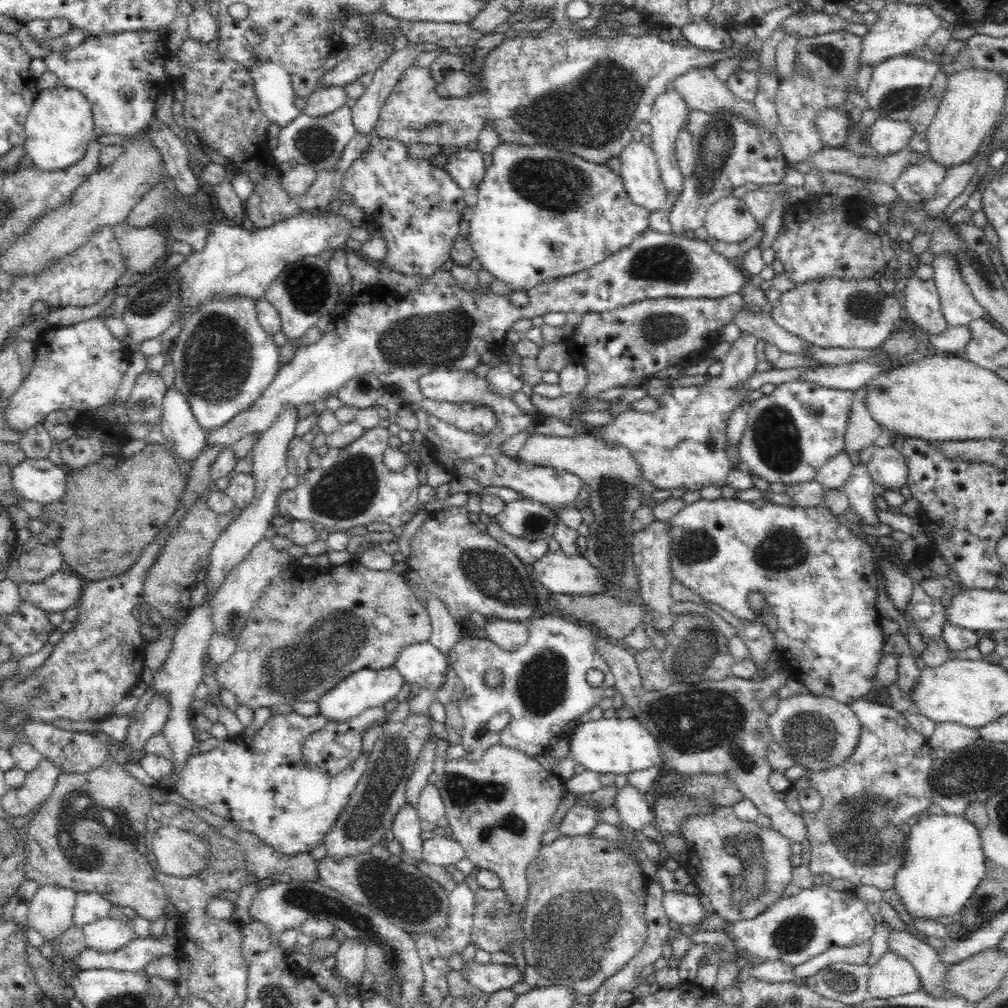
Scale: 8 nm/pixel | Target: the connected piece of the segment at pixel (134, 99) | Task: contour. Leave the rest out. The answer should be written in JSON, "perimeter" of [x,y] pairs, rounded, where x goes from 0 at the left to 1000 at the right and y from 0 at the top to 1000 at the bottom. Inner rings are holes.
{"perimeter":[[[134,30],[112,35],[84,37],[83,42],[65,52],[50,51],[45,56],[45,64],[50,72],[58,76],[60,84],[77,88],[91,106],[93,133],[118,133],[123,136],[136,136],[143,131],[145,123],[153,115],[153,103],[161,91],[169,90],[178,77],[167,74],[161,64],[170,55],[165,49],[163,34],[157,31]]]}

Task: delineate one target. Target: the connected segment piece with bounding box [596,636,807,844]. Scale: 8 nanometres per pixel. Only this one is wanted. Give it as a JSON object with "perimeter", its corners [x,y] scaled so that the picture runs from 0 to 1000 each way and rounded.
{"perimeter":[[[591,631],[591,642],[595,646],[597,654],[605,662],[610,681],[619,689],[619,700],[627,702],[630,714],[633,714],[650,731],[656,740],[659,753],[659,764],[668,763],[677,769],[692,768],[716,768],[732,779],[739,792],[743,792],[756,808],[764,811],[765,820],[776,829],[783,831],[785,835],[795,837],[801,832],[801,819],[798,813],[786,806],[778,794],[770,792],[770,785],[764,780],[763,769],[768,766],[761,751],[761,740],[769,736],[768,729],[762,721],[764,710],[756,704],[756,696],[767,690],[774,682],[778,682],[783,675],[779,665],[764,671],[753,671],[751,674],[737,675],[725,670],[716,676],[704,676],[696,674],[692,678],[668,679],[660,686],[642,687],[636,681],[632,658],[627,649],[623,649],[620,641],[615,638],[607,638],[599,631]]]}

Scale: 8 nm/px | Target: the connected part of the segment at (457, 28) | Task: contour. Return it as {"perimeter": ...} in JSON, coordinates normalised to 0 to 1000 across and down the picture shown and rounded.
{"perimeter":[[[396,19],[396,26],[396,33],[404,37],[404,42],[431,42],[438,51],[446,46],[470,45],[479,35],[461,22],[407,22]]]}

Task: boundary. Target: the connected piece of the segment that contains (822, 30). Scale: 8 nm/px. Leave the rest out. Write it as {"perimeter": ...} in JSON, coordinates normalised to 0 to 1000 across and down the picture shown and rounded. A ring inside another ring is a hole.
{"perimeter":[[[810,11],[809,14],[786,15],[775,22],[775,26],[780,30],[780,34],[791,32],[794,37],[821,34],[840,30],[839,27],[845,22],[841,18],[834,17],[830,14],[820,14],[816,11]]]}

